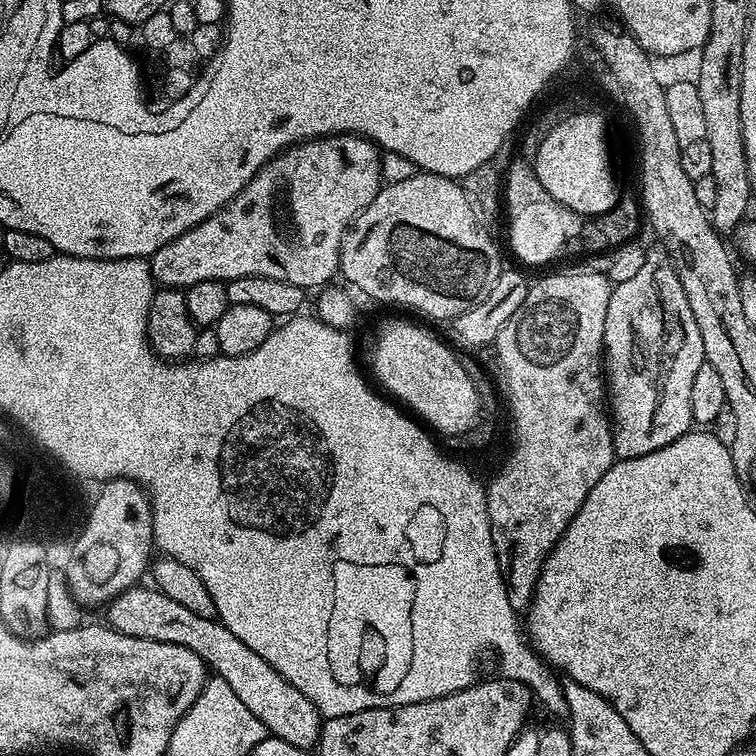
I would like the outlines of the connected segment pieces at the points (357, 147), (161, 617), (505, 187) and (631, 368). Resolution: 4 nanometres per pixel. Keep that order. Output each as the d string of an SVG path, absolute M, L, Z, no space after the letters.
M320 136L316 140L301 140L268 160L252 181L225 208L219 208L198 226L174 238L150 258L152 278L157 285L187 290L194 282L210 282L234 278L282 278L305 290L327 285L340 266L340 244L352 221L382 187L380 173L382 152L364 136Z
M144 587L128 588L107 604L107 627L134 638L170 642L186 646L186 650L194 650L194 654L198 654L198 658L202 658L215 675L230 684L238 694L239 701L264 723L271 735L277 736L282 742L290 742L290 746L315 749L320 739L322 717L314 702L310 702L302 690L290 686L290 682L286 682L286 678L282 678L282 674L278 674L278 670L274 670L266 658L254 654L254 650L250 650L242 638L234 638L234 634L230 634L230 630L219 619L202 618L186 610L186 606L174 602L174 598L166 598L159 588Z
M516 158L502 180L502 204L508 208L508 244L524 264L548 264L568 243L579 241L585 217L562 206L538 182L536 169L529 161Z
M662 246L649 247L646 250L646 262L638 270L636 277L631 277L629 281L622 282L613 287L610 303L606 310L606 326L603 327L604 334L604 368L608 383L608 400L610 403L610 418L612 421L612 448L613 455L619 460L626 458L641 457L643 454L653 453L654 450L661 449L662 446L669 445L670 442L691 431L693 427L693 415L690 409L691 385L694 377L698 374L698 367L704 364L704 347L702 346L702 334L698 329L698 324L694 319L694 312L690 308L690 302L686 299L686 292L682 289L681 279L678 278L677 270L673 265L669 254Z

